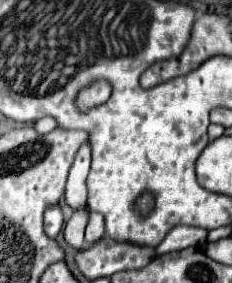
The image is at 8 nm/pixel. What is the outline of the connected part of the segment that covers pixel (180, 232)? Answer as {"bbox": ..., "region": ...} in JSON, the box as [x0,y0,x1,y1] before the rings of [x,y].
{"bbox":[156,227,208,255],"region":[[[176,227],[166,233],[164,241],[156,247],[158,255],[170,253],[170,251],[180,251],[186,247],[202,247],[206,243],[208,231],[206,229],[192,229],[192,227]]]}

